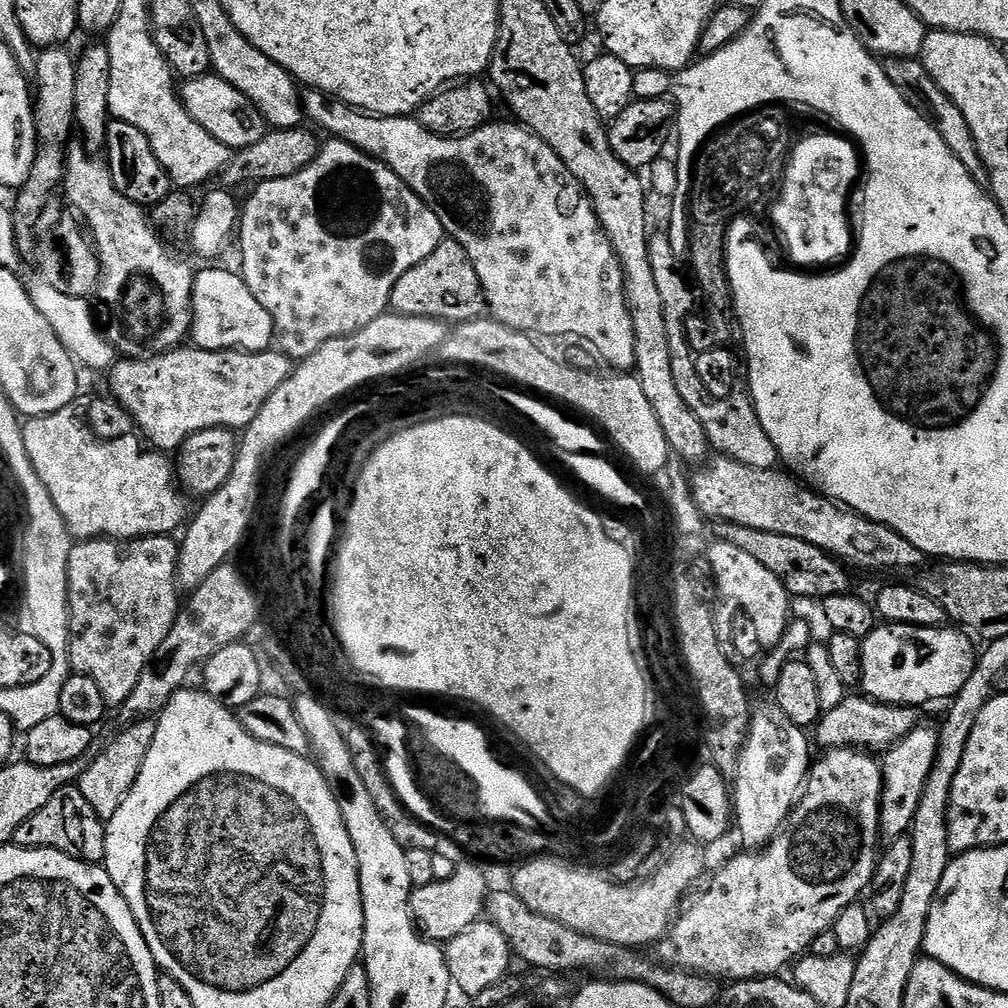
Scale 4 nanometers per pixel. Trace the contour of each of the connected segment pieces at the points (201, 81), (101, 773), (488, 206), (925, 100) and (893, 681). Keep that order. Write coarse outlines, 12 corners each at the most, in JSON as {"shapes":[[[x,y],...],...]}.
{"shapes":[[[221,76],[185,79],[188,116],[235,150],[266,125],[258,106]],[[156,720],[129,723],[88,760],[78,787],[107,822],[130,794]],[[304,115],[438,214],[487,311],[635,369],[592,199],[516,122]],[[914,56],[883,61],[886,78],[942,134],[974,182],[988,167],[962,118]],[[881,623],[862,641],[869,700],[951,701],[976,665],[956,626]]]}

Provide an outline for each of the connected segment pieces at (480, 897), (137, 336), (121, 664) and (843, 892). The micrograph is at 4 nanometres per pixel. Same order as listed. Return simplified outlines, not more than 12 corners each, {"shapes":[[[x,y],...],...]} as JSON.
{"shapes":[[[464,864],[413,887],[412,919],[447,942],[485,915],[483,870]],[[83,143],[62,192],[100,260],[124,358],[181,347],[194,268]],[[171,535],[73,543],[68,662],[119,709],[182,596]],[[830,748],[659,963],[776,976],[869,891],[884,770]]]}

